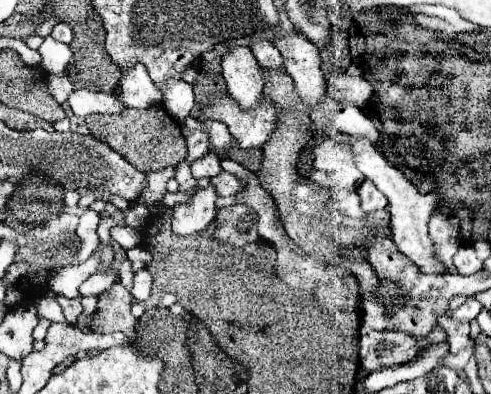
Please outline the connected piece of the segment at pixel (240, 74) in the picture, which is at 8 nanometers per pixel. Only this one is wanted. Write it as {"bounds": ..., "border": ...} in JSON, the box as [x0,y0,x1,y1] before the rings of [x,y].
{"bounds":[221,48,267,110],"border":[[[235,48],[223,56],[221,68],[229,96],[233,96],[243,110],[255,108],[261,100],[267,80],[253,52],[249,48]]]}

